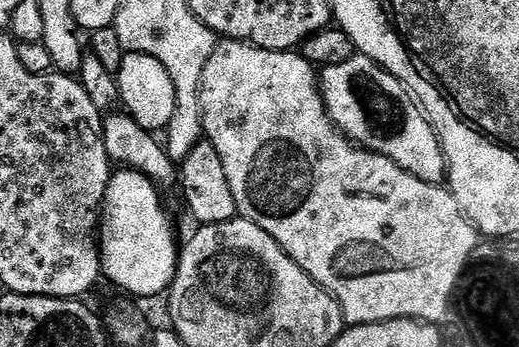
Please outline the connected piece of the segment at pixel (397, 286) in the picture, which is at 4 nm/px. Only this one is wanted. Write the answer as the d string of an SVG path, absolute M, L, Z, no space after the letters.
M228 39L218 40L217 46L215 46L213 52L211 52L211 57L207 60L207 65L203 70L200 103L204 136L211 142L211 144L213 144L215 151L219 151L219 159L223 159L223 171L227 171L227 183L231 183L231 195L235 195L238 214L240 214L244 220L255 223L259 227L263 227L263 231L267 231L267 235L271 235L271 239L275 239L275 243L279 243L279 247L283 247L285 254L287 254L316 285L326 289L326 291L335 298L345 316L346 326L352 327L355 325L374 325L375 323L383 323L384 320L398 319L399 313L401 313L401 316L430 317L434 320L442 318L442 314L445 313L445 301L449 296L449 289L452 289L453 280L457 279L457 272L466 270L467 264L465 263L468 261L469 256L471 256L477 249L477 237L479 238L479 230L477 226L465 216L465 213L459 207L459 203L455 200L453 194L449 192L448 188L432 185L431 183L423 183L423 179L419 179L415 175L403 171L395 163L391 163L391 159L387 159L381 153L370 153L369 150L362 149L360 145L350 141L344 133L341 133L336 125L334 125L332 119L329 118L328 111L325 110L325 101L321 98L318 70L307 59L303 59L300 52L286 51L280 53L279 51L271 51L270 49L259 47L258 45L252 45L246 41L230 41Z

